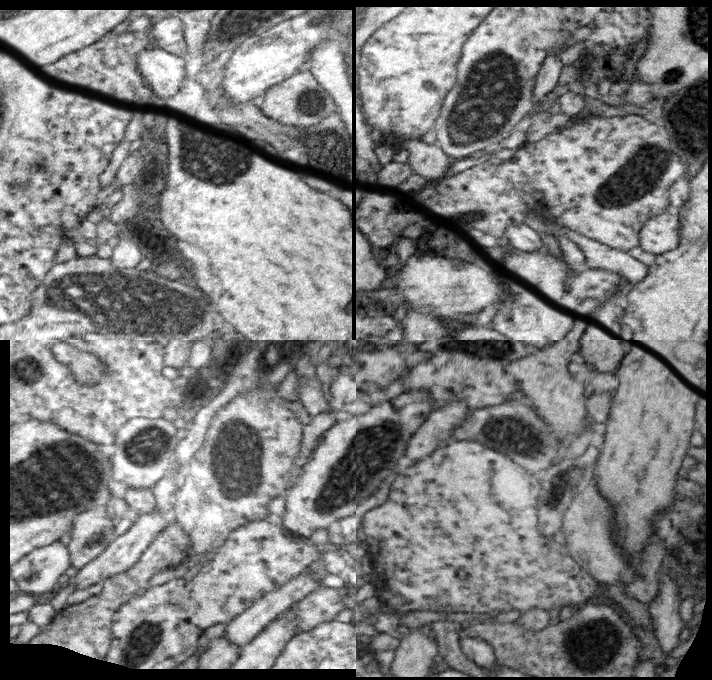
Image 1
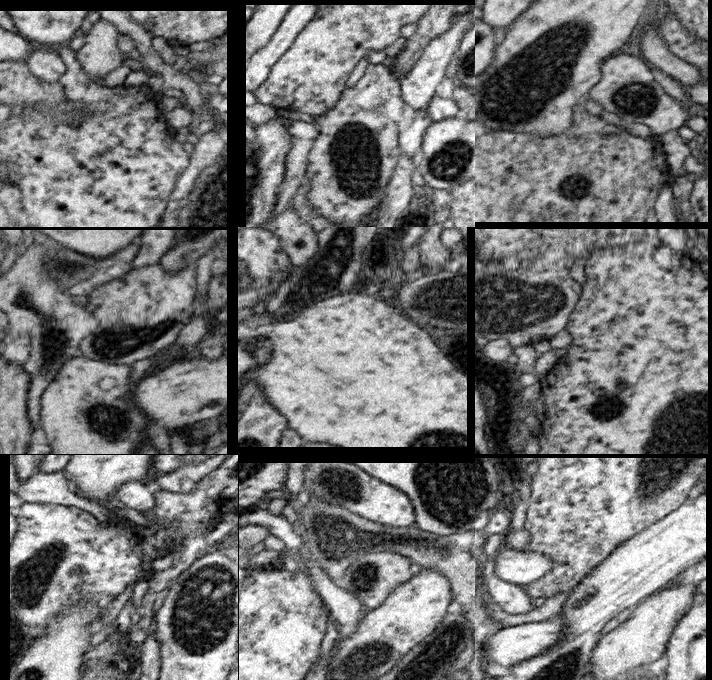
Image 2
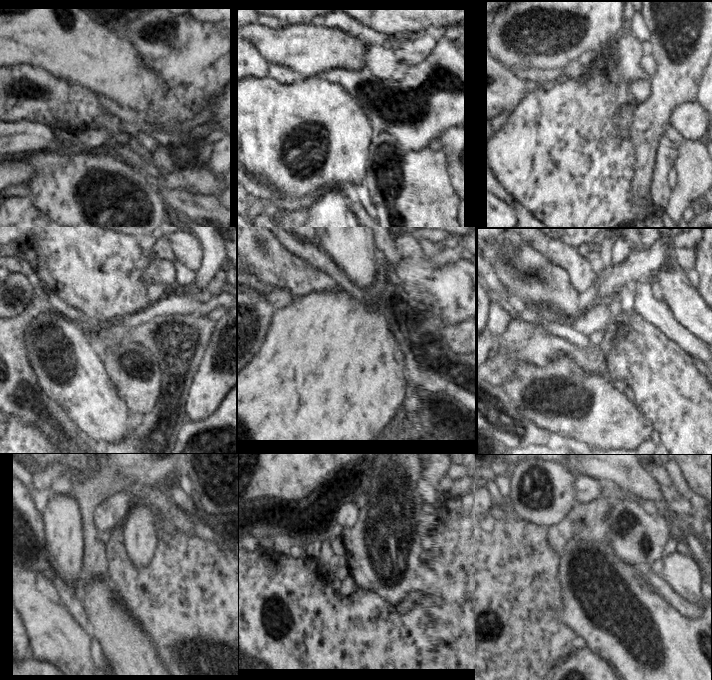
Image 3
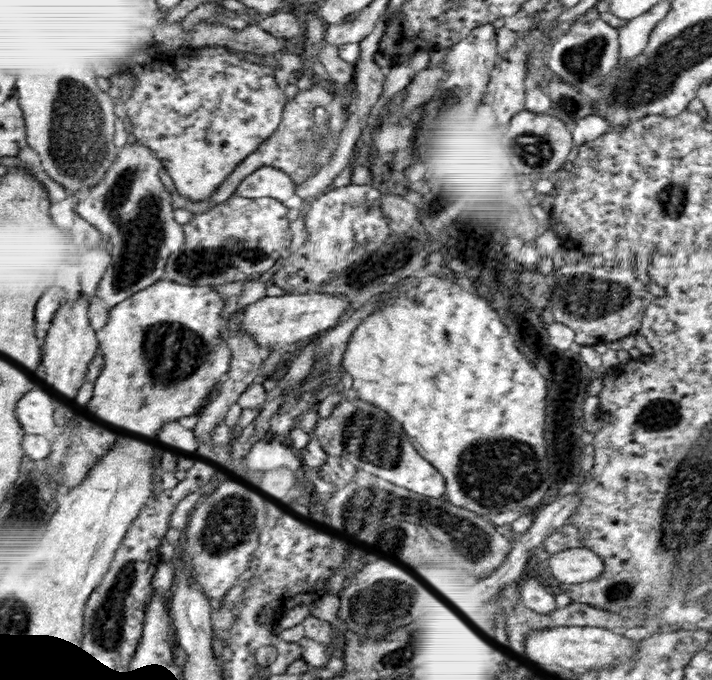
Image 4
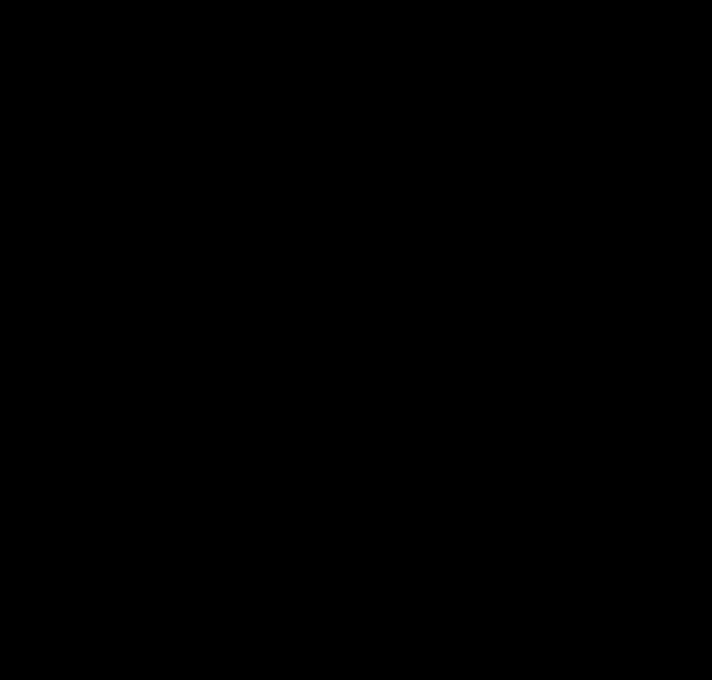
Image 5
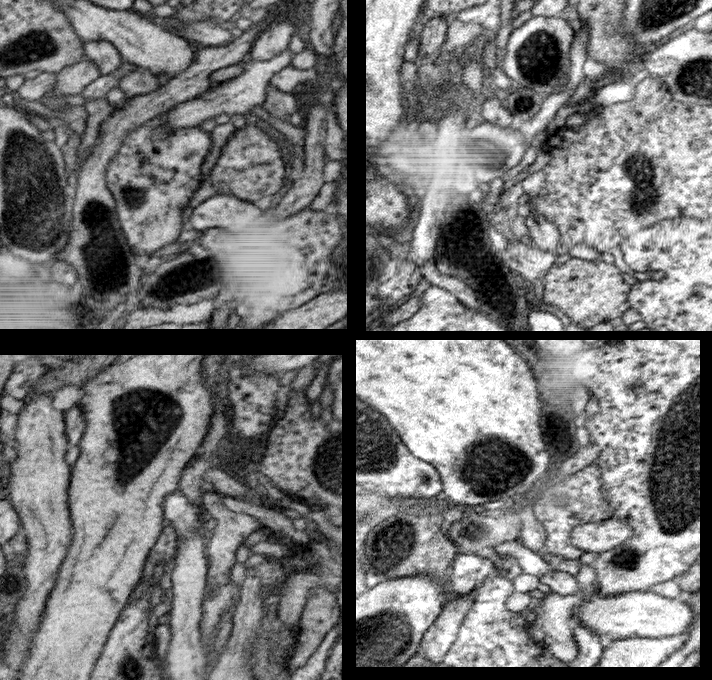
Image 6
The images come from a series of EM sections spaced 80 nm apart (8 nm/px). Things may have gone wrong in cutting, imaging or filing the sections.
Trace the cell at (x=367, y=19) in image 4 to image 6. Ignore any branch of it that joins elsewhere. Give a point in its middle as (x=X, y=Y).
(x=239, y=97)

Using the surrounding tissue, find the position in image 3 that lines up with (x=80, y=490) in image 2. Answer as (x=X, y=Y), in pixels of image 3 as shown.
(x=242, y=91)

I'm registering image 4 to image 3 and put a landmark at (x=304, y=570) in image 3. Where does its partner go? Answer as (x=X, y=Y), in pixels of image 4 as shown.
(x=615, y=384)

